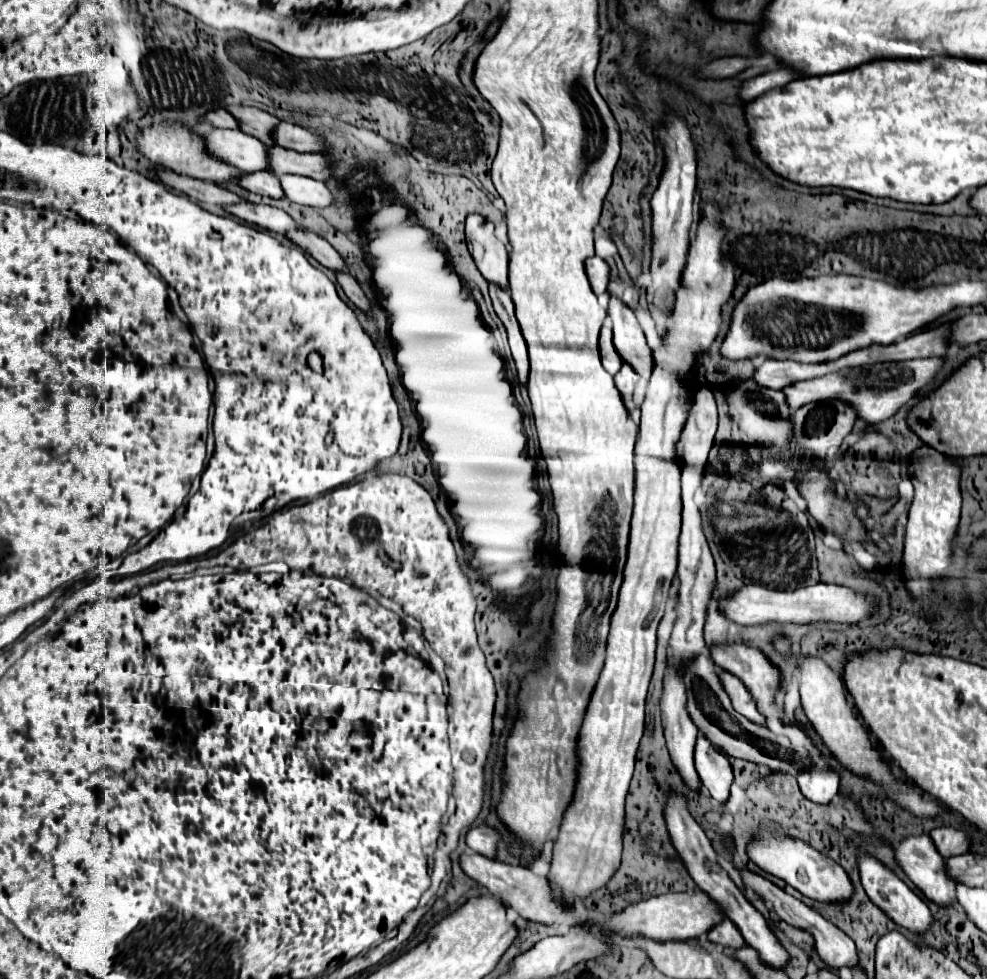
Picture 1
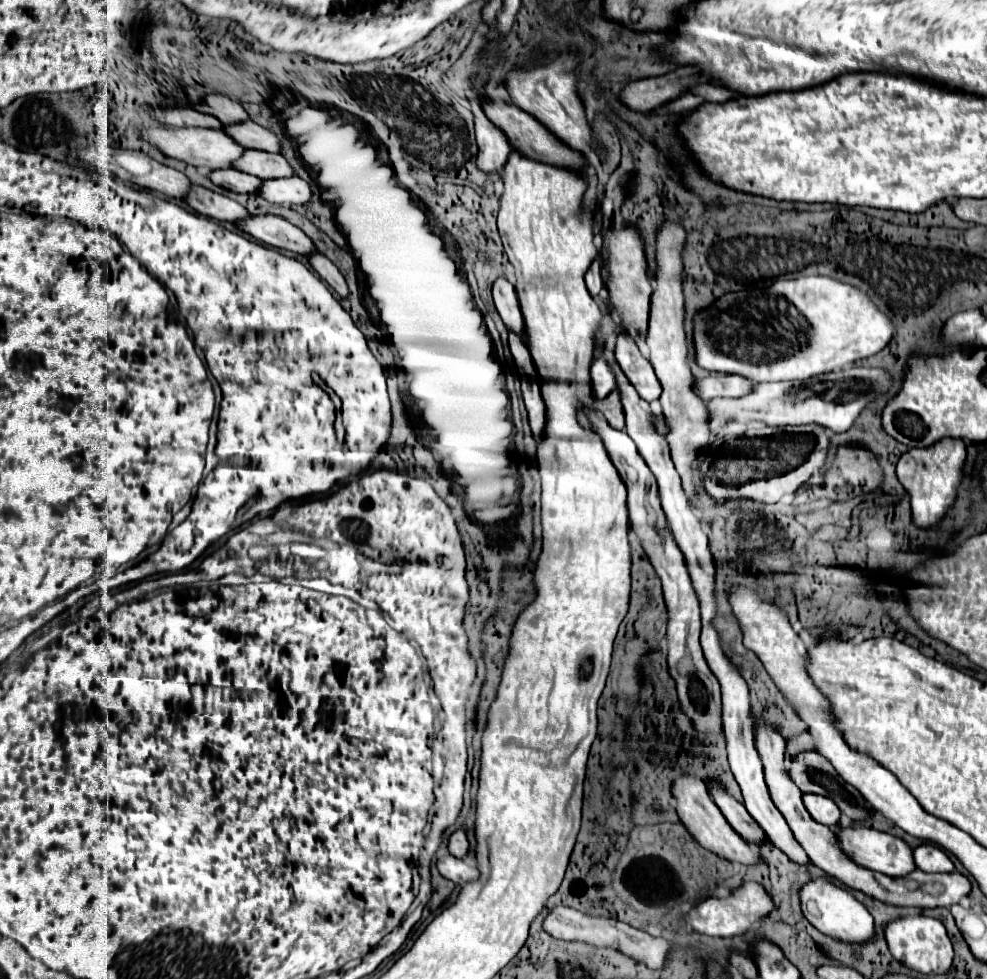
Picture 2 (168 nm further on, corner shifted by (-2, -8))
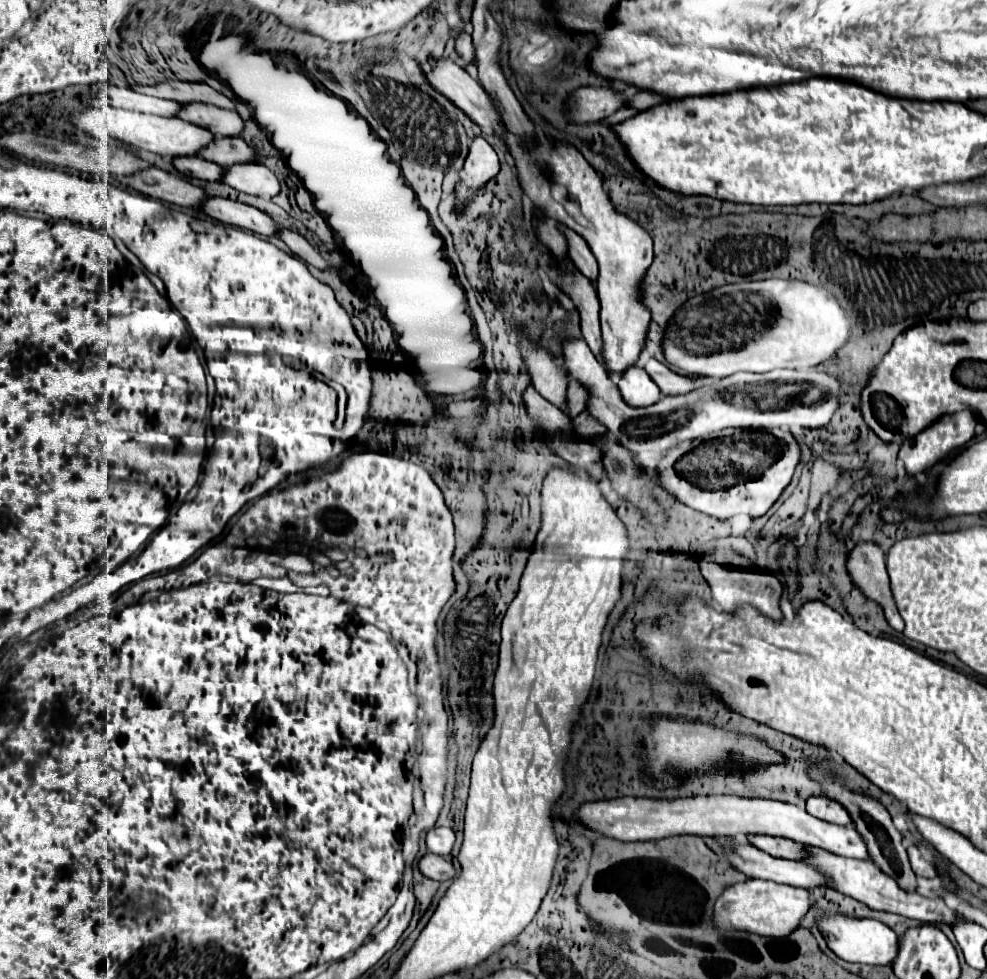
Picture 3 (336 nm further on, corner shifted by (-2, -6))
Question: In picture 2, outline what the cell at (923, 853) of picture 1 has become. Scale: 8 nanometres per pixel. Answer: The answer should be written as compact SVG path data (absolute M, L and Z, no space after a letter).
M841 828L839 842L855 862L869 870L891 878L903 878L915 870L911 846L893 834L873 828Z

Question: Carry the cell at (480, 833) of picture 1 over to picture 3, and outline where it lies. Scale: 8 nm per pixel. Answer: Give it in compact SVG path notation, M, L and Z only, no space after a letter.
M449 826L431 828L427 832L427 838L425 838L427 850L433 852L433 854L439 854L439 856L449 856L449 852L453 848L453 842L455 842L455 834Z

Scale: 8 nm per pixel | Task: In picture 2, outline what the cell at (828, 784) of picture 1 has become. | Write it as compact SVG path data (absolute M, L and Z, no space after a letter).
M803 794L803 802L807 812L817 820L823 822L827 826L835 826L839 822L839 808L835 806L835 802L831 802L831 798L823 798L823 796L815 796L815 794Z

